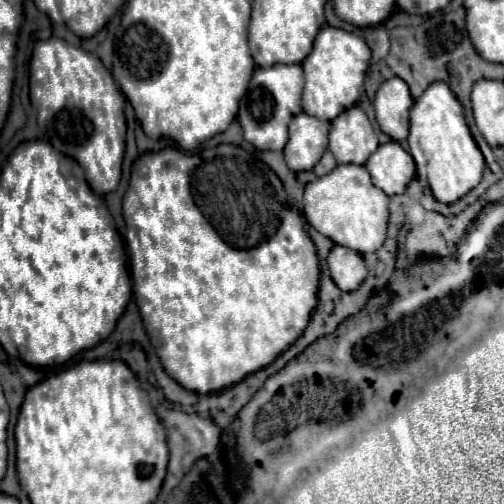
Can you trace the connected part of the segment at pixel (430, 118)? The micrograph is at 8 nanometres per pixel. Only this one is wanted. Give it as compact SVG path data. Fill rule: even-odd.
M433 82L423 92L423 96L415 100L411 110L411 128L417 130L419 146L427 158L429 186L439 202L453 204L481 182L485 158L465 124L463 106L449 90L449 86L445 86L445 82Z

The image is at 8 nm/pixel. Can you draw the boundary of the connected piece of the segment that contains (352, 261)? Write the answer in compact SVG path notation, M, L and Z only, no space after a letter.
M335 246L329 252L327 264L329 264L333 282L345 292L357 290L361 286L361 282L367 278L367 268L365 268L361 254L353 252L345 246Z

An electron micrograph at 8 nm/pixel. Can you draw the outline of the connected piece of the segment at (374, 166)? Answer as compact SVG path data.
M397 142L381 144L365 162L373 184L381 188L387 196L403 194L407 184L415 176L415 162L409 152L405 152Z

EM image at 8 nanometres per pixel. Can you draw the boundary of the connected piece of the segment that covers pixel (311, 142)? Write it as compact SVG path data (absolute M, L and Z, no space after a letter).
M305 112L297 114L289 124L289 142L285 146L285 162L293 172L313 170L327 150L329 122L317 120Z

